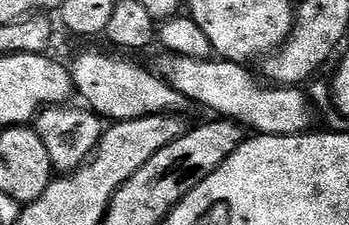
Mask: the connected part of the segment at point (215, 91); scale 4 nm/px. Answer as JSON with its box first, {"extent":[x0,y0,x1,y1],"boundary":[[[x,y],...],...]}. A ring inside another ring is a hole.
{"extent":[155,52,313,136],"boundary":[[[167,52],[161,53],[159,56],[161,58],[157,60],[155,69],[160,77],[166,79],[175,90],[182,92],[182,96],[186,96],[189,103],[201,102],[206,109],[213,110],[216,113],[213,115],[219,116],[221,119],[239,122],[241,126],[256,134],[273,134],[274,136],[303,134],[313,129],[312,106],[308,103],[307,96],[303,94],[305,92],[303,89],[291,86],[272,86],[269,88],[259,77],[256,79],[248,71],[251,69],[247,65],[238,62],[190,60],[186,56],[178,56]]]}

